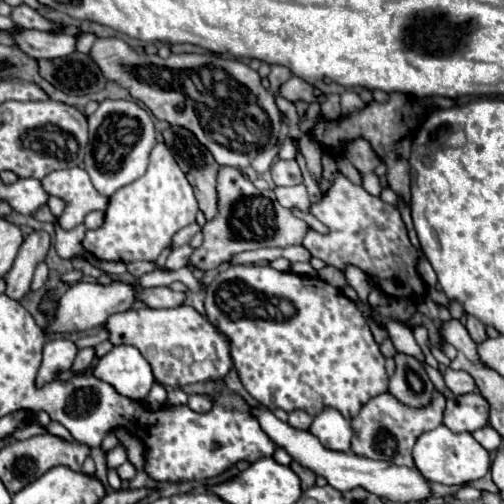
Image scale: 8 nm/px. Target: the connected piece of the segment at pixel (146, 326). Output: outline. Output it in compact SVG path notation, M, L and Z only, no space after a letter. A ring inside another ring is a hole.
M177 306L167 310L127 310L119 316L109 316L109 320L105 322L105 330L109 332L111 344L135 346L151 364L155 380L163 386L185 386L195 382L219 380L233 366L227 340L217 332L215 326L209 324L207 318L203 318L191 306Z

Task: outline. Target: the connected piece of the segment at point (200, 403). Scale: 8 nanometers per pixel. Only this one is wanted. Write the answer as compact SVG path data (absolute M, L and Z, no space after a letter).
M205 394L189 396L189 408L193 408L193 412L209 412L209 408L211 408L209 396L205 396Z

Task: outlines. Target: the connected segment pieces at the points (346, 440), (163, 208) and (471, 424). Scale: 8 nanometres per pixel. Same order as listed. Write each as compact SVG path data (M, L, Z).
M325 408L319 416L315 416L309 432L313 432L325 448L333 448L337 452L351 450L351 422L345 420L335 408Z
M157 144L151 152L145 176L117 190L109 198L105 222L97 230L87 230L83 246L99 260L157 260L161 250L171 244L175 232L189 226L197 218L197 200L191 184L165 144Z
M461 394L447 400L443 424L451 432L475 432L489 422L489 404L481 394Z

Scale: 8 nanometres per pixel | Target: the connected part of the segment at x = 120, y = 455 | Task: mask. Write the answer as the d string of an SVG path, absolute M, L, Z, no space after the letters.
M117 444L109 454L107 454L107 466L117 468L127 460L127 448L123 444Z

